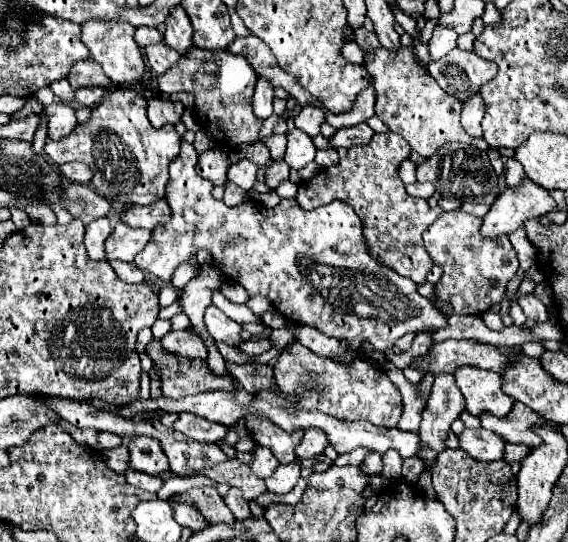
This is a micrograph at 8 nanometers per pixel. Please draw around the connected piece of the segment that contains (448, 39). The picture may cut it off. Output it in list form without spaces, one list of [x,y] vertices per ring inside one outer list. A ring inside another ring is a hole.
[[[437,25],[433,29],[433,37],[429,41],[429,53],[431,53],[431,59],[437,61],[441,59],[443,55],[447,55],[451,49],[457,47],[457,33],[453,27],[441,27]]]

